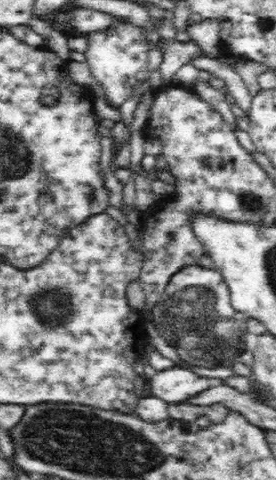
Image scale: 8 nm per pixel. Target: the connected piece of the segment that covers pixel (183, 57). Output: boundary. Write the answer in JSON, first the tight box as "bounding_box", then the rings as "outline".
{"bounding_box":[158,39,203,84],"outline":[[[160,39],[158,46],[163,54],[162,62],[158,68],[162,84],[171,84],[172,77],[183,65],[189,63],[193,57],[203,54],[194,41],[179,43],[176,39]]]}

